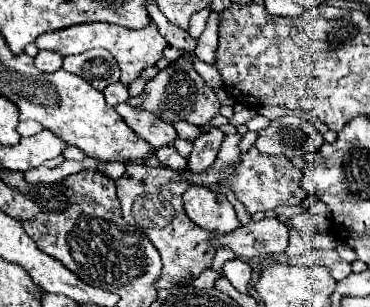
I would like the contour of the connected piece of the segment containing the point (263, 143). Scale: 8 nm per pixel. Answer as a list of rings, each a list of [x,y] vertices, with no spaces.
[[[282,116],[272,120],[264,130],[258,130],[256,148],[262,154],[282,154],[286,158],[306,156],[324,144],[324,136],[298,116]]]

